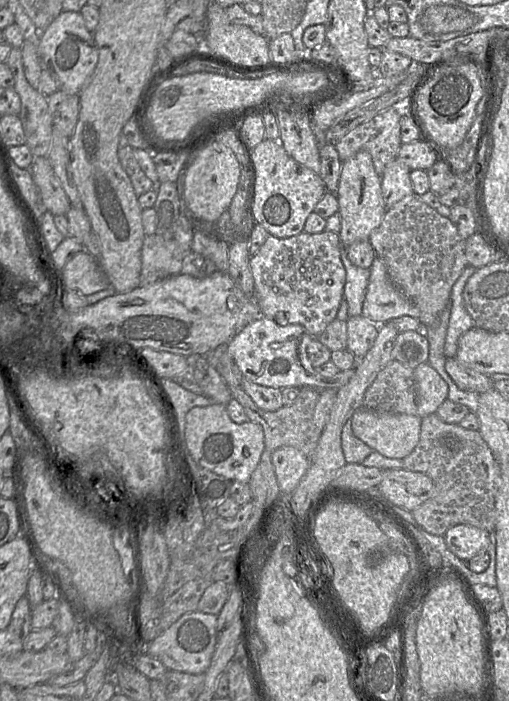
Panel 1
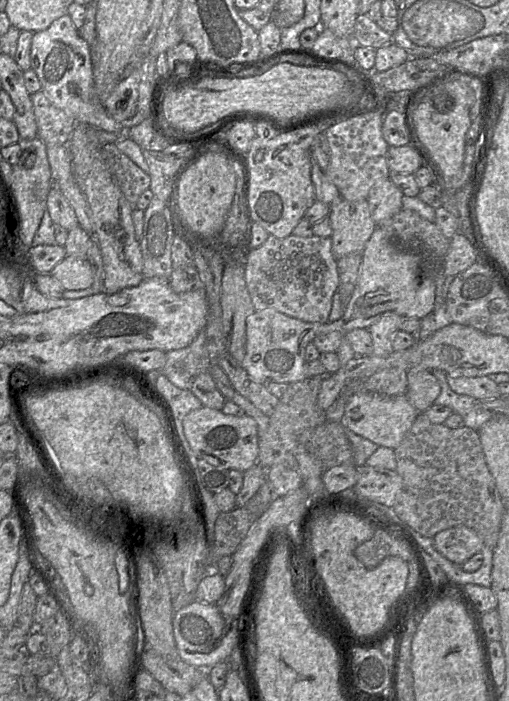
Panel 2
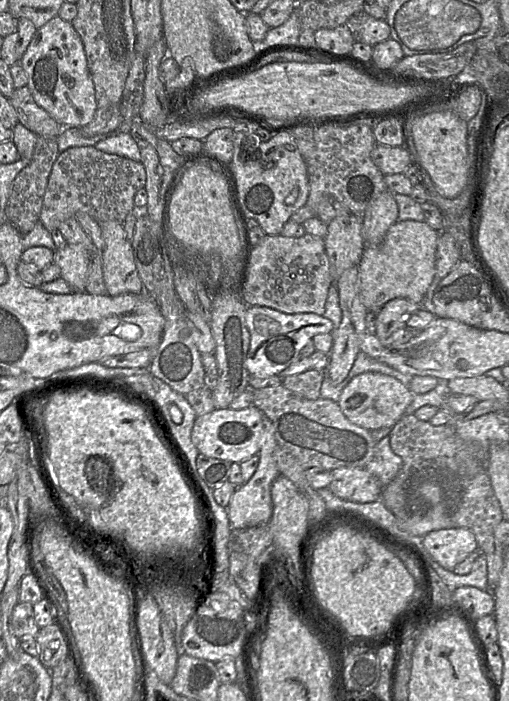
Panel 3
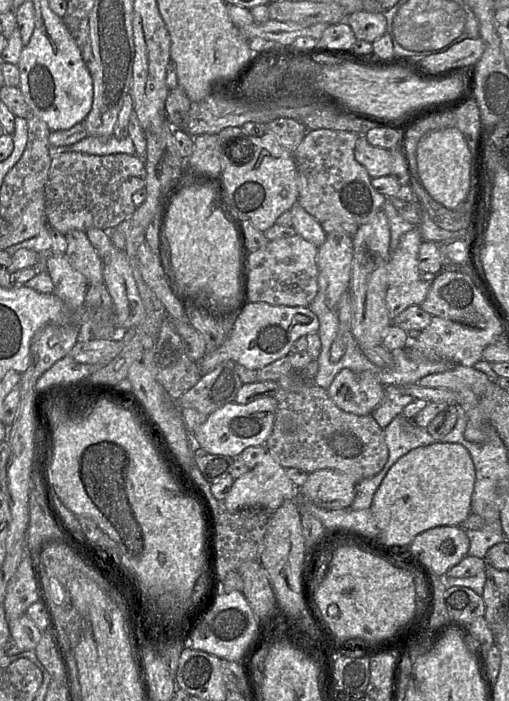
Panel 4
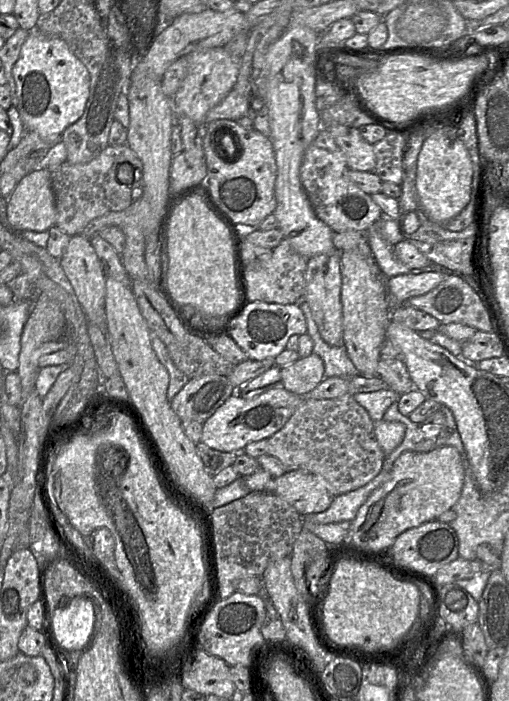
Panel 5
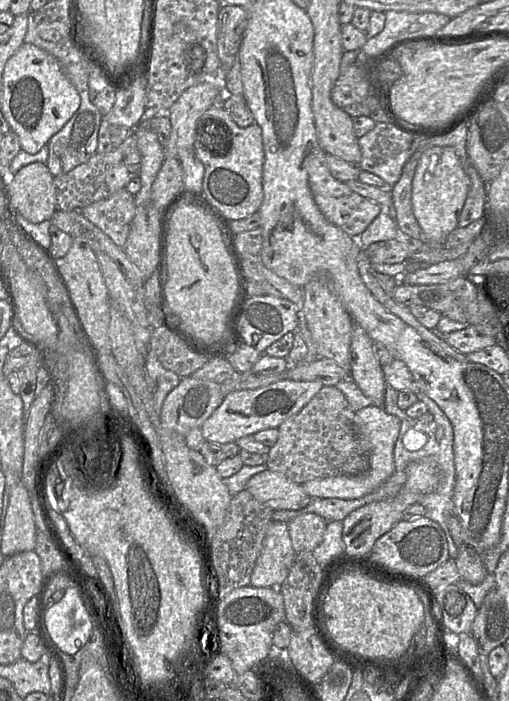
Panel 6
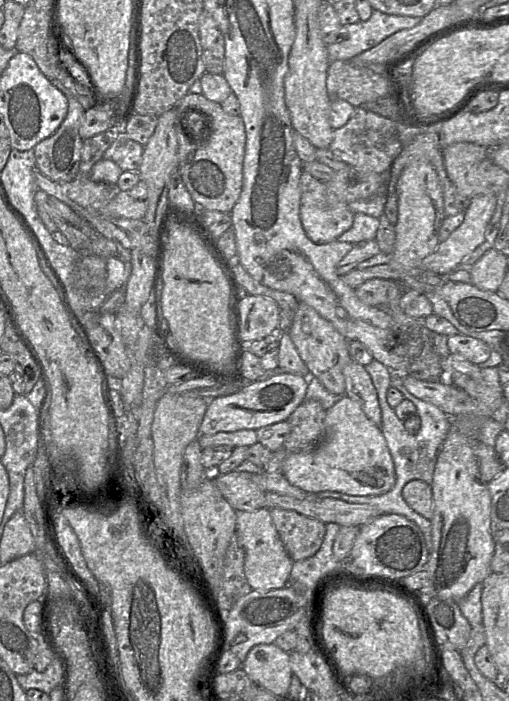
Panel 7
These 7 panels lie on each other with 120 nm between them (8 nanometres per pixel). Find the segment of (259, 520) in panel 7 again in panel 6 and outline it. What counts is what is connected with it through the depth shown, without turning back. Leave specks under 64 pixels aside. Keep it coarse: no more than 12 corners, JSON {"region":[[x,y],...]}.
{"region":[[272,521],[250,586],[280,591],[295,554],[288,524]]}

